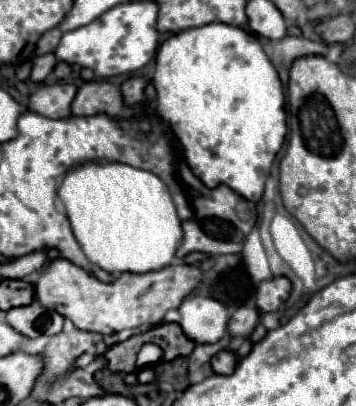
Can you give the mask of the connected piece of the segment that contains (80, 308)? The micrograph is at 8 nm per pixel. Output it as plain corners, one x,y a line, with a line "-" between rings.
56,259
40,273
34,287
38,303
58,311
78,329
112,335
140,325
162,325
166,311
178,309
182,299
196,291
200,283
202,271
196,265
168,265
160,271
148,271
148,275
124,273
114,283
102,283
68,259

